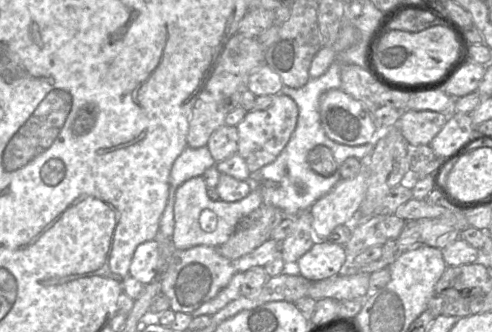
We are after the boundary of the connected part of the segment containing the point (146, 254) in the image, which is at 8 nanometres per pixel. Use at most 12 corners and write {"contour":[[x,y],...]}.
{"contour":[[159,245],[137,246],[129,275],[146,285],[158,274]]}

